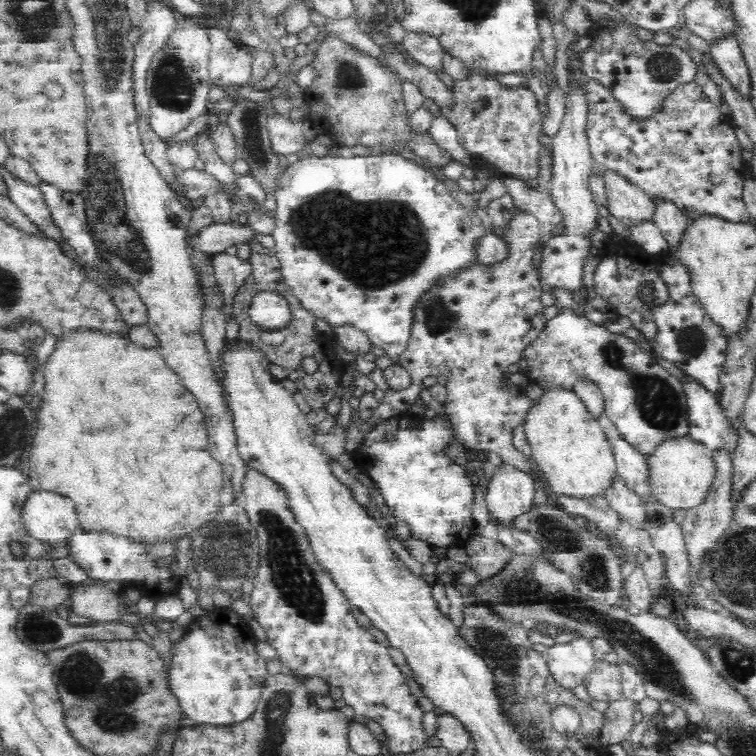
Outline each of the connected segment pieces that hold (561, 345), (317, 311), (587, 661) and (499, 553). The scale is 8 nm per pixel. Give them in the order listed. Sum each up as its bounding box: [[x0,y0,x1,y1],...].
[[517,308,688,455],[272,155,486,365],[545,633,597,689],[464,538,514,582]]

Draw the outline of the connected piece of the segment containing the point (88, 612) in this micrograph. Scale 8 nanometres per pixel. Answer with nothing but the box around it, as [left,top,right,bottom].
[68,580,121,623]

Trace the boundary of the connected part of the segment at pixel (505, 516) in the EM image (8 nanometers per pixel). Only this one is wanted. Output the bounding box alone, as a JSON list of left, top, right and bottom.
[485,464,534,525]

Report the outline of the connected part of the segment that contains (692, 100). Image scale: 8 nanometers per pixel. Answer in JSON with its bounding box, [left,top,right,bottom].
[587,79,752,222]

